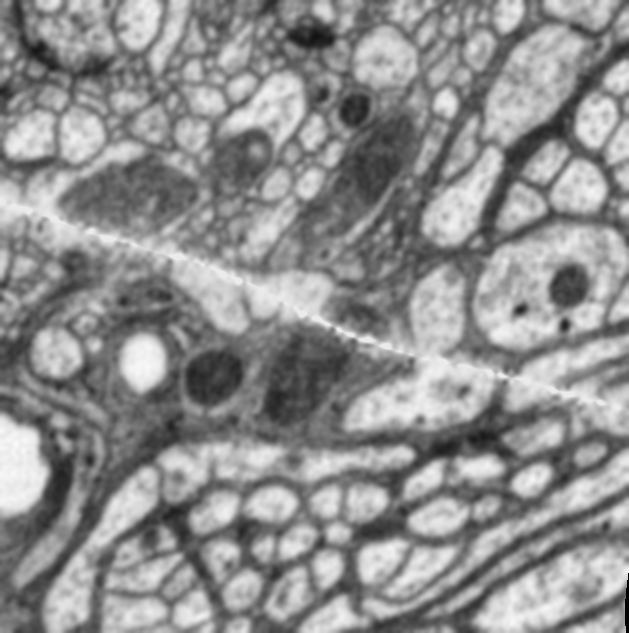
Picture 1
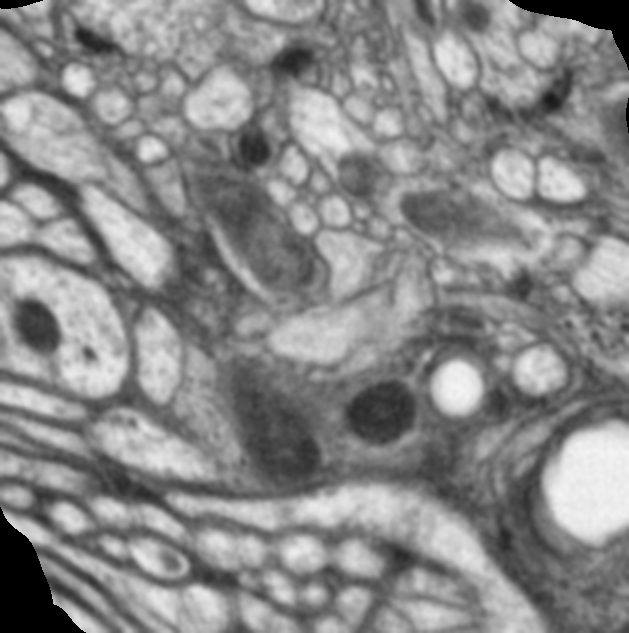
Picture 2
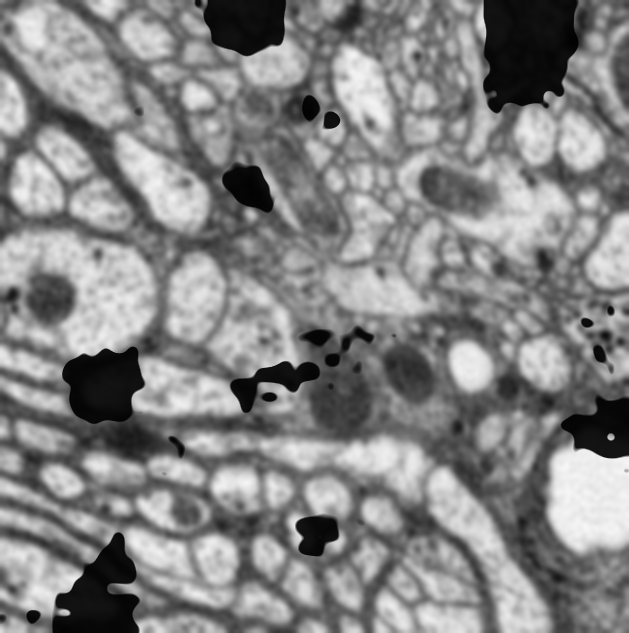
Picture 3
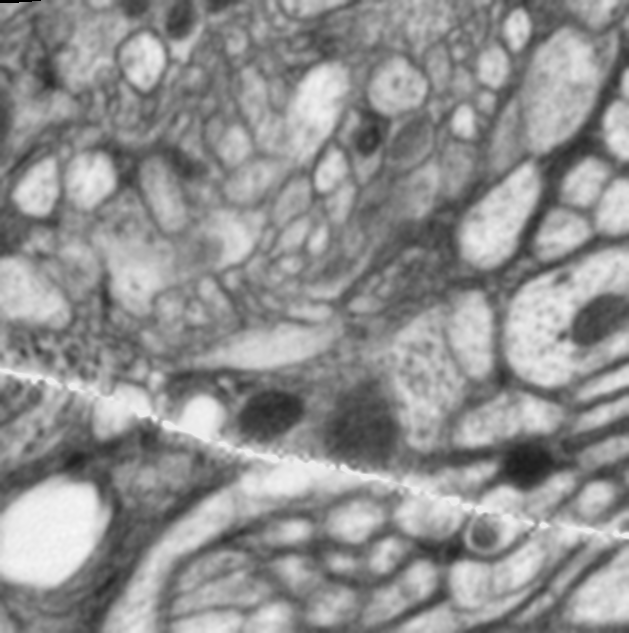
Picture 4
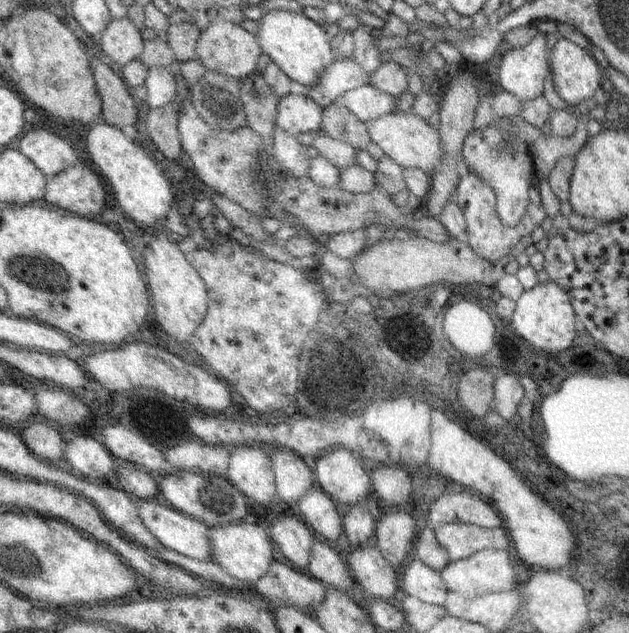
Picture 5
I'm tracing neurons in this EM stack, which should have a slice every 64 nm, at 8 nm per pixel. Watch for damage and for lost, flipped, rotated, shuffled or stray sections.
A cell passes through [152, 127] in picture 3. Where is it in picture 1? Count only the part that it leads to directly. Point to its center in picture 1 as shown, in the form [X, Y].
[459, 156]

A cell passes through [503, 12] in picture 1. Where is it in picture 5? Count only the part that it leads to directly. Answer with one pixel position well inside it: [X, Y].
[89, 9]

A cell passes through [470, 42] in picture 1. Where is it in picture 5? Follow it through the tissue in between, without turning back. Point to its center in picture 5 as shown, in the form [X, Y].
[121, 41]

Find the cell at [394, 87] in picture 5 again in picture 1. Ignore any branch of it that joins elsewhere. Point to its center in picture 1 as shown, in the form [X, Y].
[204, 99]

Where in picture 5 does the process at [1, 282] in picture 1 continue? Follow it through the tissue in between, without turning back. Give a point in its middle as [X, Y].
[609, 176]

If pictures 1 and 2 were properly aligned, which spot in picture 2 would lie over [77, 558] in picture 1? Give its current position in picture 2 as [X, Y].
[514, 588]

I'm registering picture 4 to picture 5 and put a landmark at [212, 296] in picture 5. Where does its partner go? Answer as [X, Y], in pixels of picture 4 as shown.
[445, 340]

